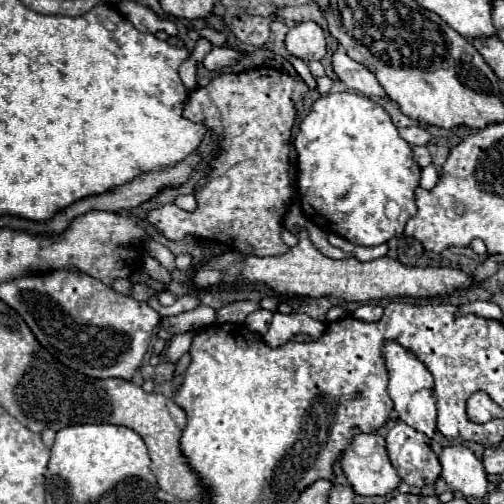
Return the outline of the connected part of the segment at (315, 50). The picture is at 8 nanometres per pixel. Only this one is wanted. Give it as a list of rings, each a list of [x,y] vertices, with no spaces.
[[[302,22],[302,24],[296,24],[294,28],[290,28],[284,44],[292,56],[302,58],[304,62],[322,60],[326,54],[324,30],[314,22]]]

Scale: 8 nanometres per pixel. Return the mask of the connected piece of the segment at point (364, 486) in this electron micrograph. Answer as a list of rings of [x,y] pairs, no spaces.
[[[360,432],[360,434],[356,434],[352,438],[350,446],[342,452],[340,464],[342,464],[344,476],[348,478],[350,486],[354,488],[354,492],[362,494],[362,496],[384,496],[384,494],[390,494],[400,482],[398,472],[394,470],[394,466],[388,460],[386,440],[376,432],[368,432],[368,434]]]

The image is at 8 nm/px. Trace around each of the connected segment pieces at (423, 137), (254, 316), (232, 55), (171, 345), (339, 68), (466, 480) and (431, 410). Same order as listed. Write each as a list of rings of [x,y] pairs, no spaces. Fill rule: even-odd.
[[[408,126],[400,132],[400,136],[410,144],[410,146],[426,146],[430,142],[428,130],[422,126]]]
[[[256,310],[256,312],[248,314],[246,326],[248,326],[252,332],[264,336],[264,334],[268,332],[268,326],[270,326],[270,322],[272,322],[272,316],[274,316],[274,312],[270,312],[270,310]]]
[[[212,48],[210,54],[204,58],[204,68],[210,70],[210,72],[216,72],[224,66],[230,66],[234,62],[238,62],[244,54],[242,52],[236,52],[236,50],[228,50],[228,48]]]
[[[192,330],[192,332],[184,332],[184,334],[176,334],[176,336],[172,336],[172,340],[168,342],[166,352],[164,352],[166,360],[172,362],[172,364],[176,364],[176,362],[188,352],[190,342],[192,342],[192,336],[194,336],[194,330]]]
[[[334,50],[332,52],[332,70],[338,76],[340,82],[346,84],[346,88],[362,92],[366,96],[386,96],[378,80],[370,70],[366,70],[362,64],[350,60],[344,50]]]
[[[462,444],[446,446],[440,452],[442,478],[446,484],[464,496],[482,498],[488,492],[488,480],[482,462],[474,456],[474,452]]]
[[[396,342],[384,344],[384,358],[390,372],[390,384],[388,394],[394,402],[394,410],[398,412],[400,420],[412,426],[414,430],[426,434],[428,438],[434,438],[436,434],[436,396],[434,396],[434,380],[432,374],[426,370],[426,366],[408,350],[404,350]]]

